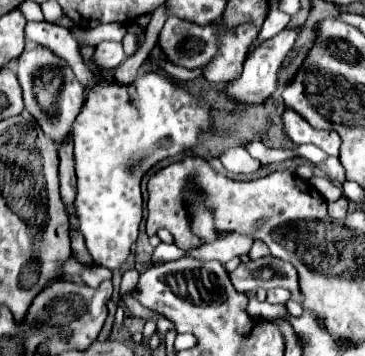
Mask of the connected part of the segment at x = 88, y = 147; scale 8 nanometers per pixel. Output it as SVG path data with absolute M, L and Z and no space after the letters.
M145 72L137 78L133 86L117 86L113 82L99 82L93 90L93 96L87 94L87 100L81 108L81 114L75 120L73 144L75 144L75 172L77 172L77 198L75 210L79 216L79 230L85 236L85 246L93 260L109 270L119 268L131 254L131 246L137 240L139 224L143 220L143 196L141 196L141 178L145 172L167 156L177 156L197 144L203 138L211 136L209 130L209 106L201 104L181 86L159 76L157 72Z

